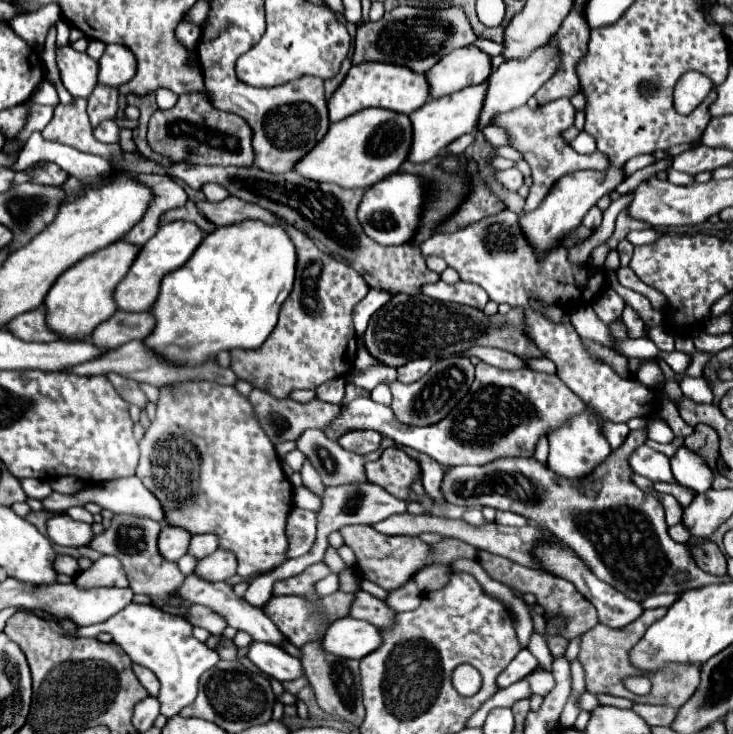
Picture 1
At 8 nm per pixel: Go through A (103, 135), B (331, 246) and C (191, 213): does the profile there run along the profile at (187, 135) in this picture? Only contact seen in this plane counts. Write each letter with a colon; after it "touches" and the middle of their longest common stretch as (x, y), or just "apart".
A: apart
B: touches (212, 165)
C: apart

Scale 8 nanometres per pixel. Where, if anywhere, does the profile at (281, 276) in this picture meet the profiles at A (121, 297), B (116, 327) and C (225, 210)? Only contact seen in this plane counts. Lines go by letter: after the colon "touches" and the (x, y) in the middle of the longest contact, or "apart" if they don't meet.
A: touches (174, 270)
B: touches (154, 324)
C: touches (252, 219)

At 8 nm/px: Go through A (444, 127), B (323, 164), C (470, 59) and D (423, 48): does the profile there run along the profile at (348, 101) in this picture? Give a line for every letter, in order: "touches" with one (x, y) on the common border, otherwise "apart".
A: touches (420, 106)
B: touches (371, 107)
C: touches (428, 84)
D: touches (391, 63)

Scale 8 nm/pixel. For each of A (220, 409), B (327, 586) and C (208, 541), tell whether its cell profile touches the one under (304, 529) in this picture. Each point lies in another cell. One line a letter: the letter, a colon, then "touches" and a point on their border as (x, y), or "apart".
A: touches (286, 534)
B: apart
C: apart

